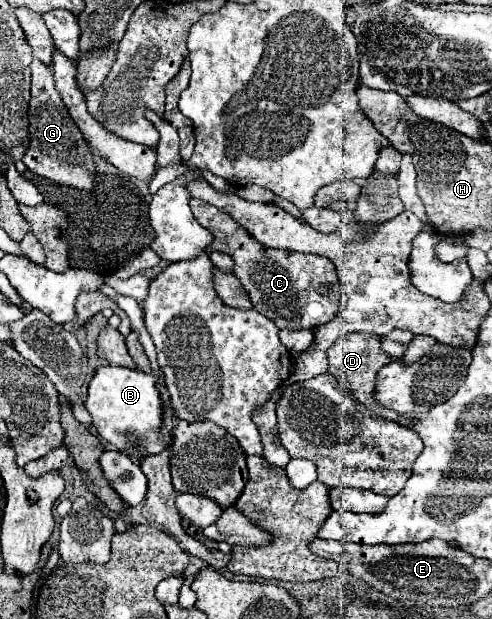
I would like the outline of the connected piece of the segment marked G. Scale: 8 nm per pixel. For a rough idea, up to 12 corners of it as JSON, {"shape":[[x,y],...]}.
{"shape":[[31,61],[29,171],[93,191],[95,155]]}

